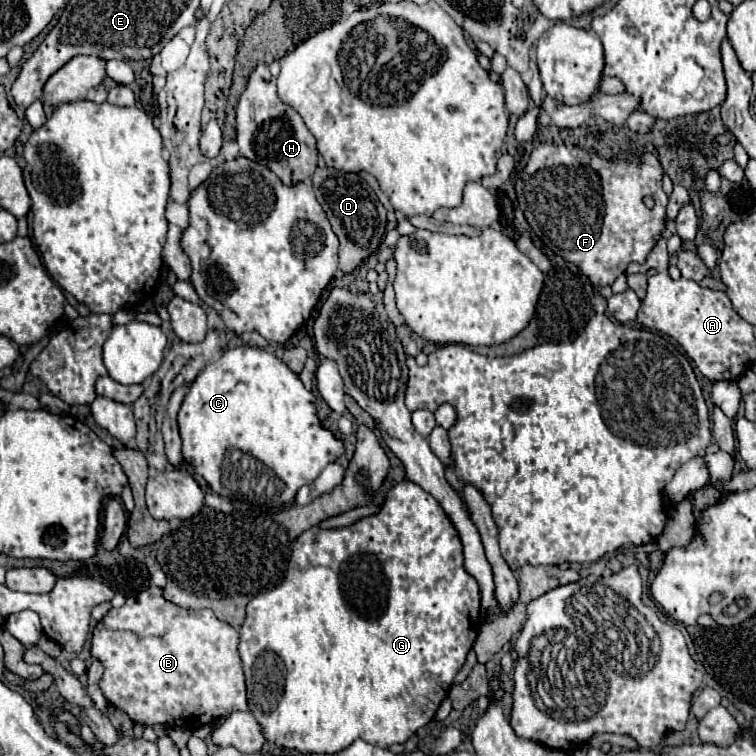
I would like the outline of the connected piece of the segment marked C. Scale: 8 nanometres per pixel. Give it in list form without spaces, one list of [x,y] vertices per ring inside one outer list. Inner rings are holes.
[[[236,346],[226,350],[216,362],[210,362],[196,376],[178,412],[184,460],[194,464],[194,470],[222,498],[258,506],[264,504],[268,508],[294,504],[298,488],[312,484],[326,464],[334,462],[346,452],[344,440],[336,438],[332,430],[322,426],[312,400],[314,394],[304,388],[298,374],[294,374],[274,354],[252,346]]]

